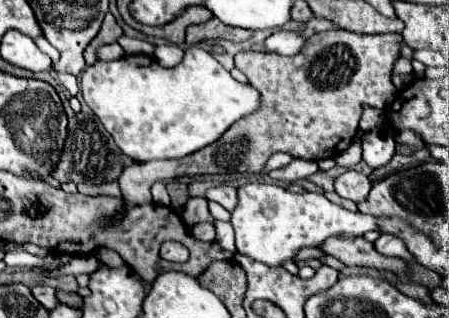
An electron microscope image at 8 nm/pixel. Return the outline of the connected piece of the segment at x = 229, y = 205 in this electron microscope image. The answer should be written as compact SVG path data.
M220 184L220 186L214 186L206 192L206 198L208 200L214 200L218 204L222 204L228 212L234 210L236 202L238 202L238 192L234 186L228 186L228 184Z

